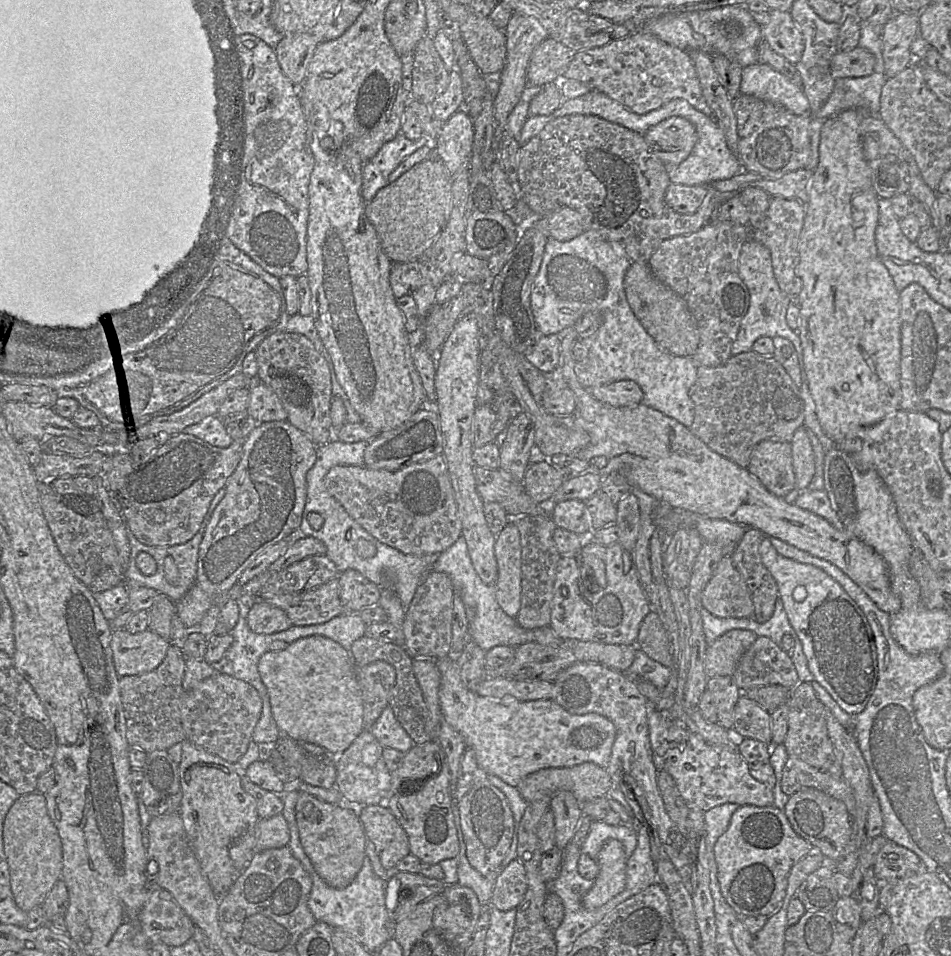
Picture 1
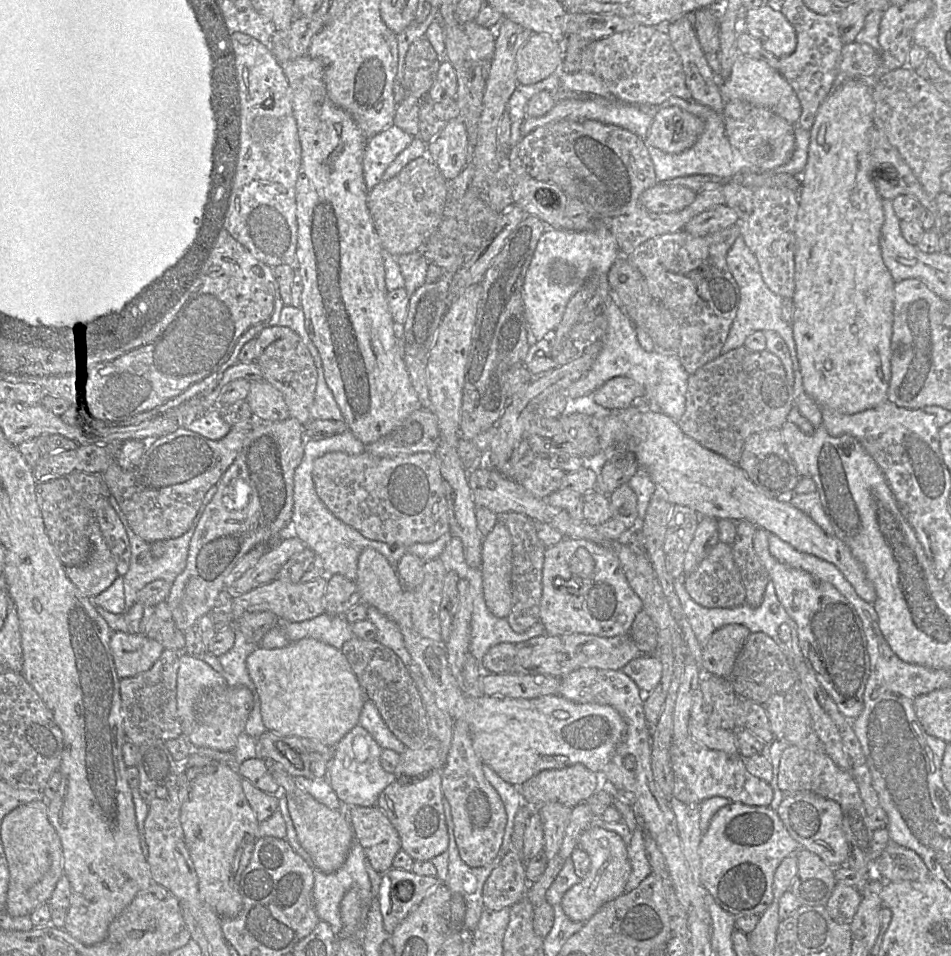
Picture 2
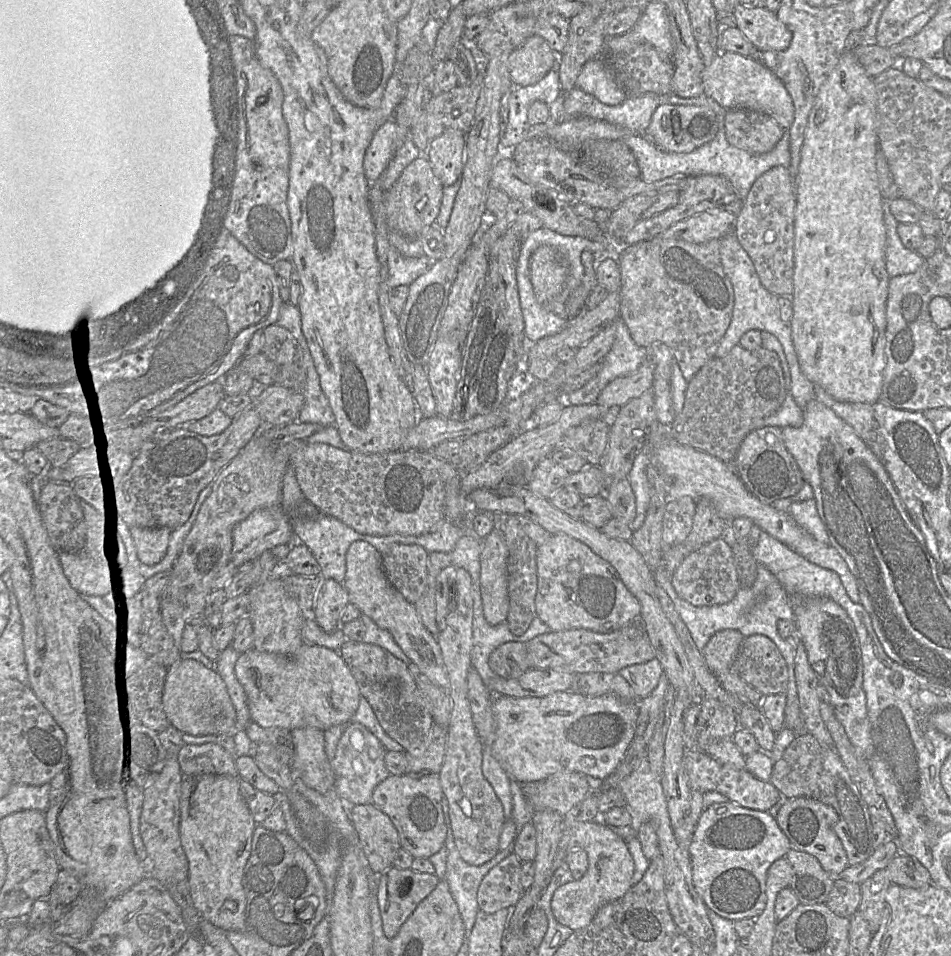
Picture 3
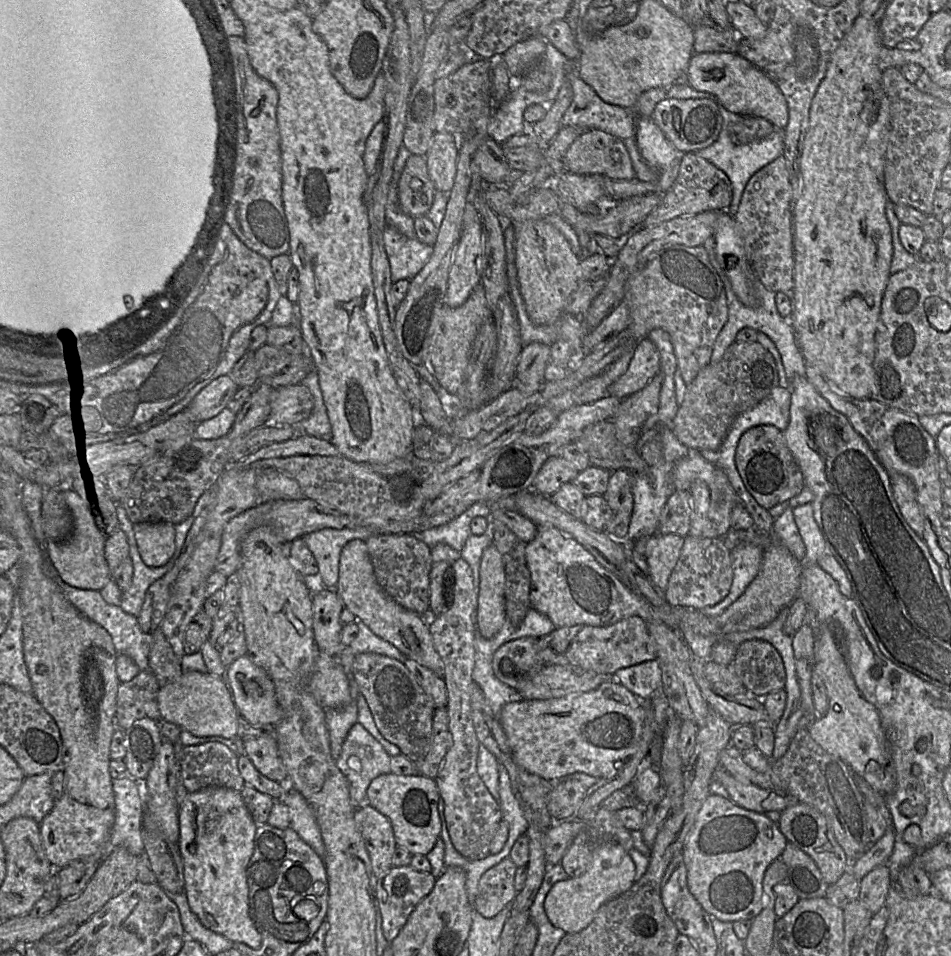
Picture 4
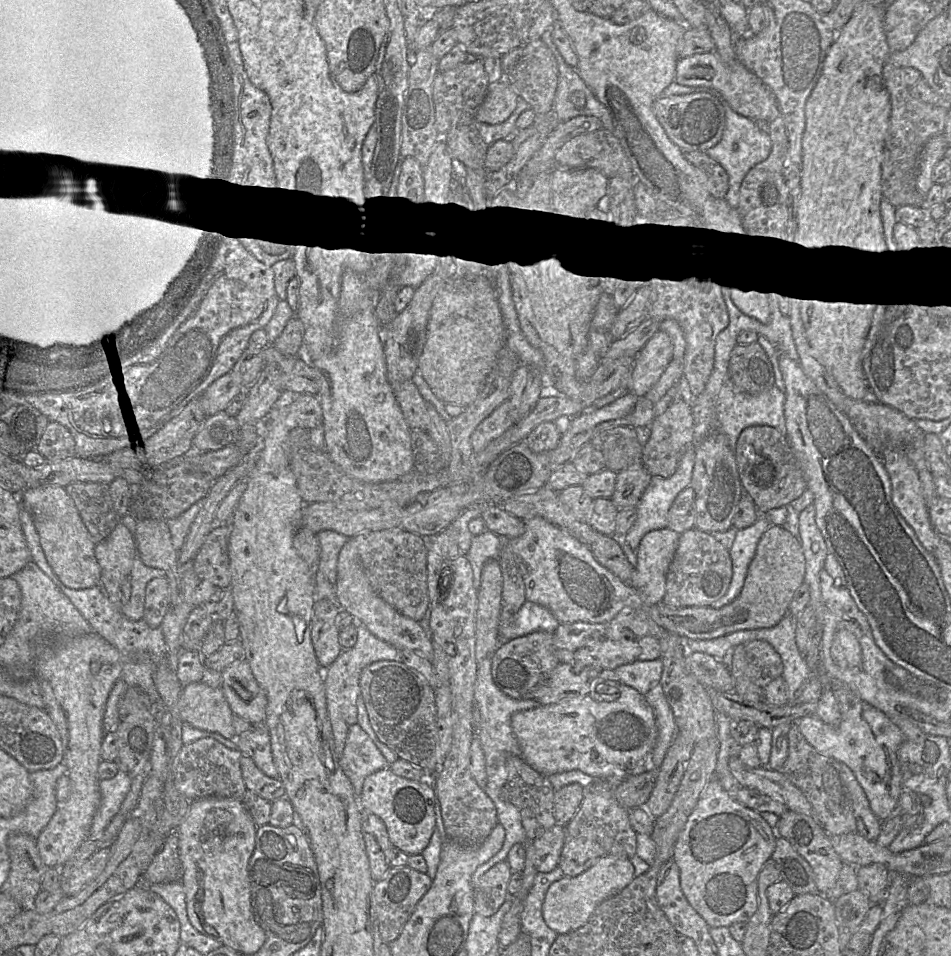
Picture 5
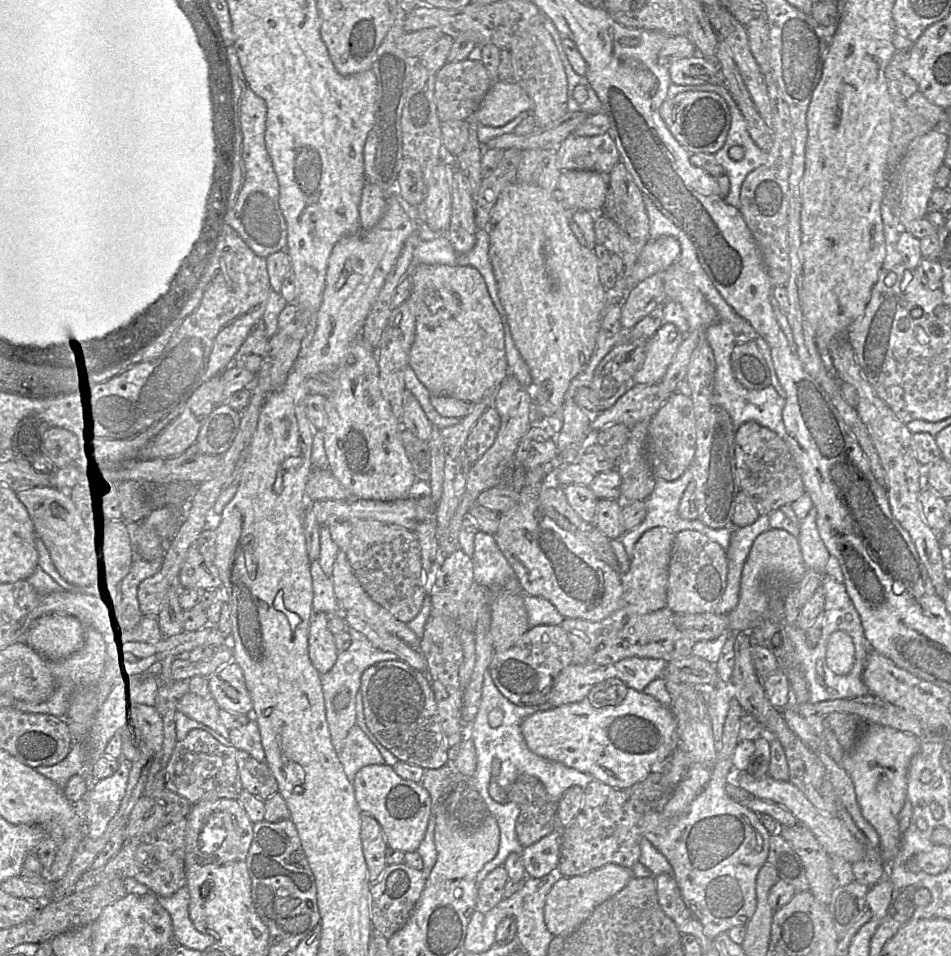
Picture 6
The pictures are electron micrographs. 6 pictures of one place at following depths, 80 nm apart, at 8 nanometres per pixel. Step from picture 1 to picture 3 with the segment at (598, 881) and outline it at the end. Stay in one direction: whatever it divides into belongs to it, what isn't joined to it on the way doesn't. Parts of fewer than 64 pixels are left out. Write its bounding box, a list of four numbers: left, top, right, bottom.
[551,820,635,931]

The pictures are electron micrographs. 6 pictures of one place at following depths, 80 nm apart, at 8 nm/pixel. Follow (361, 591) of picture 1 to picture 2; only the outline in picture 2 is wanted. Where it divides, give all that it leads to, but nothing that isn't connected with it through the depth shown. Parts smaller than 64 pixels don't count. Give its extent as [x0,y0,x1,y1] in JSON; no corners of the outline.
[323,574,361,616]

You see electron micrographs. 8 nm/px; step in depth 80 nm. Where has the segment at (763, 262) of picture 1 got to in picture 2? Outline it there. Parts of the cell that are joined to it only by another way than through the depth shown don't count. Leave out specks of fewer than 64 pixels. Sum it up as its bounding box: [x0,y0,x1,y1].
[722,237,803,385]

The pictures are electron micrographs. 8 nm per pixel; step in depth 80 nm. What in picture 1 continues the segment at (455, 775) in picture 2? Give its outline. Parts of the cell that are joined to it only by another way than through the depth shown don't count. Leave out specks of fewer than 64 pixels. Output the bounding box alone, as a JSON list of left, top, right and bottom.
[454,747,516,875]

